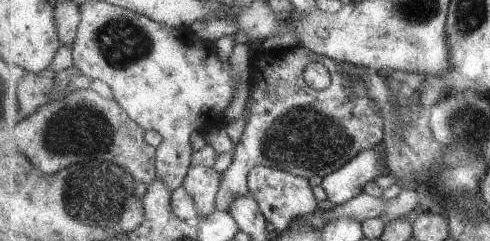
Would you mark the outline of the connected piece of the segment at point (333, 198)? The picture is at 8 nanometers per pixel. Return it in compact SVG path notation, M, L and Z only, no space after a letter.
M371 147L359 152L359 154L355 156L354 159L351 159L343 168L323 178L321 186L325 190L329 201L335 205L342 205L365 192L367 184L371 184L371 182L375 181L379 176L385 176L385 174L383 174L383 167L387 166L389 166L389 164L386 161L386 147L385 151L382 151L379 147Z

